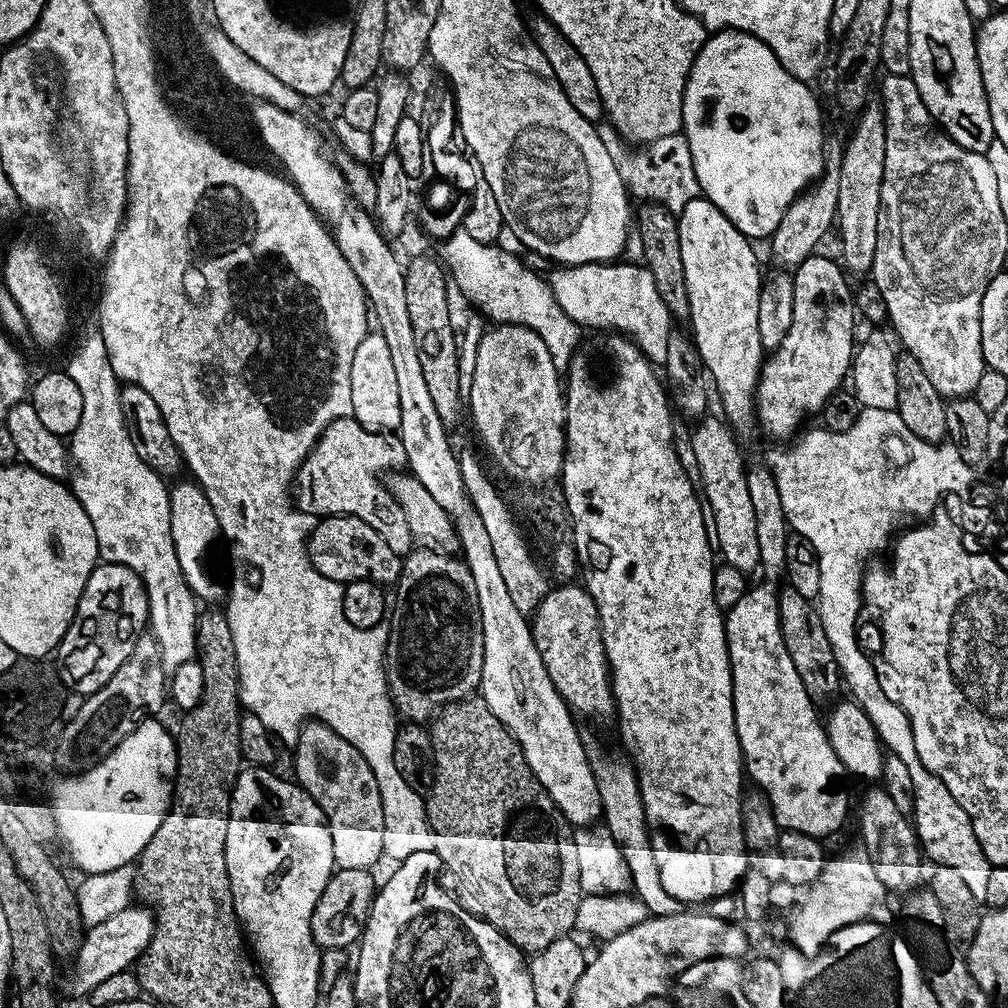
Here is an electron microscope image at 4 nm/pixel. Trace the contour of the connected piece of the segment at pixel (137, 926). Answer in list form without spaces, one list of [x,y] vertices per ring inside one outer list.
[[[130,906],[114,914],[114,918],[106,918],[106,922],[91,925],[83,933],[80,948],[70,964],[72,969],[64,980],[64,988],[70,995],[87,997],[88,992],[98,986],[98,982],[103,982],[113,974],[129,971],[139,960],[150,942],[153,930],[156,929],[156,921],[147,907],[136,907]]]

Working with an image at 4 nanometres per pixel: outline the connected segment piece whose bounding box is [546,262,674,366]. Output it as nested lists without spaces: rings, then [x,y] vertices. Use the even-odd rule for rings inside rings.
[[[638,262],[620,263],[556,266],[552,273],[547,273],[546,279],[558,306],[562,306],[575,324],[585,329],[600,328],[596,330],[623,334],[638,345],[653,365],[663,366],[666,346],[674,330],[674,317],[666,302],[662,302],[662,294],[658,294],[658,286],[654,286],[654,274],[650,274],[650,270]]]

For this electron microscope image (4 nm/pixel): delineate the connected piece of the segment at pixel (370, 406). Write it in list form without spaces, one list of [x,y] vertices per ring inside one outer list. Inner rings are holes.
[[[378,330],[369,331],[362,342],[358,342],[358,350],[354,350],[350,366],[350,402],[352,416],[364,428],[389,434],[399,429],[402,406],[398,406],[398,381],[394,375],[394,362],[390,359],[386,338]]]

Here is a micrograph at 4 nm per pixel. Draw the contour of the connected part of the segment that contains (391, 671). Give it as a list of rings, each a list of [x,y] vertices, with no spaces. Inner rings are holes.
[[[416,546],[403,557],[400,578],[394,585],[396,601],[391,601],[387,617],[389,638],[384,647],[384,676],[388,680],[388,696],[393,709],[408,722],[431,721],[445,706],[463,701],[480,687],[484,647],[474,578],[463,559],[455,560],[440,552],[443,551],[432,546]]]

